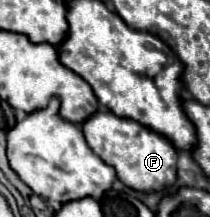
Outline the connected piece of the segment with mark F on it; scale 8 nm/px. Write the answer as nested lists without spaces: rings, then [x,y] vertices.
[[[96,112],[92,118],[88,118],[82,124],[84,138],[88,146],[110,166],[114,166],[118,180],[124,182],[124,186],[136,190],[136,192],[160,192],[176,182],[176,148],[166,140],[164,136],[152,132],[150,128],[118,118],[112,112]]]

